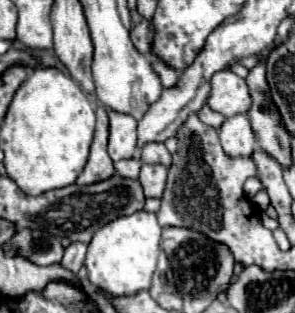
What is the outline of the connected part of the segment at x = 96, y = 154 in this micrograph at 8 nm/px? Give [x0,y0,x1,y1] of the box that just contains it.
[76,107,116,185]

